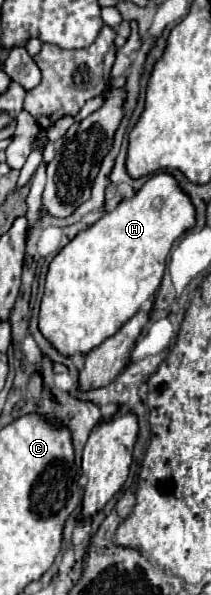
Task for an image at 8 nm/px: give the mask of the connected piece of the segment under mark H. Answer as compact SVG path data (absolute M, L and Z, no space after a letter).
M159 173L159 175L153 175L137 193L135 197L131 199L123 199L111 213L105 213L95 225L91 225L89 229L81 231L69 245L65 245L57 257L51 261L49 265L49 273L47 273L47 281L45 281L45 293L43 293L43 299L41 299L41 311L39 311L39 331L43 333L43 337L65 357L73 357L77 353L81 355L87 355L93 347L101 345L107 337L115 335L123 323L127 323L153 295L155 291L159 289L161 281L163 281L163 273L165 273L165 259L169 255L169 249L173 245L175 239L179 239L183 233L187 233L191 227L195 225L195 209L191 209L191 201L187 201L187 195L179 189L175 177L167 175L167 173Z

